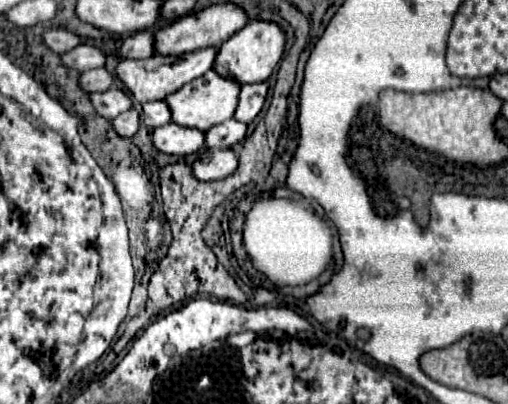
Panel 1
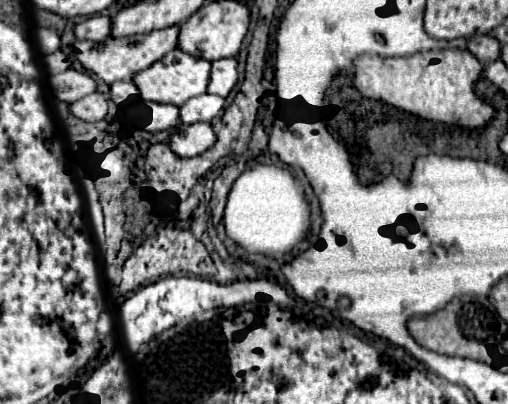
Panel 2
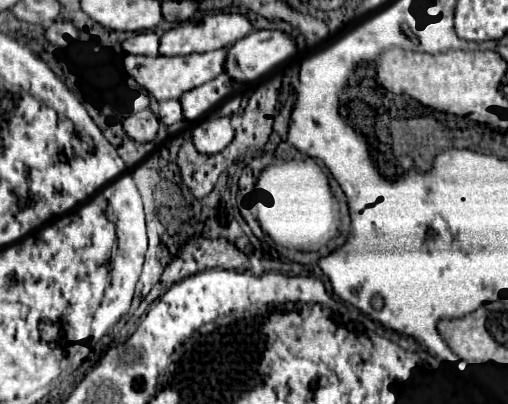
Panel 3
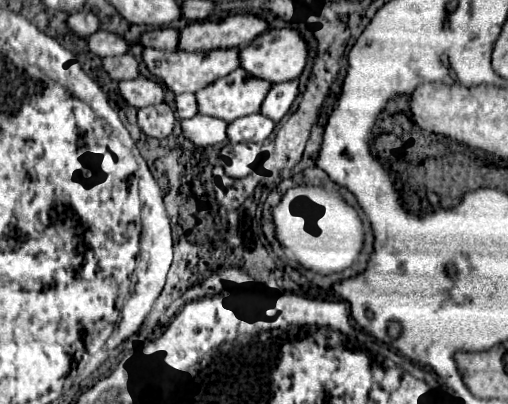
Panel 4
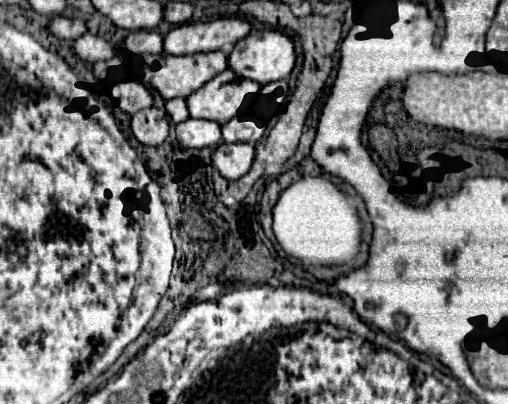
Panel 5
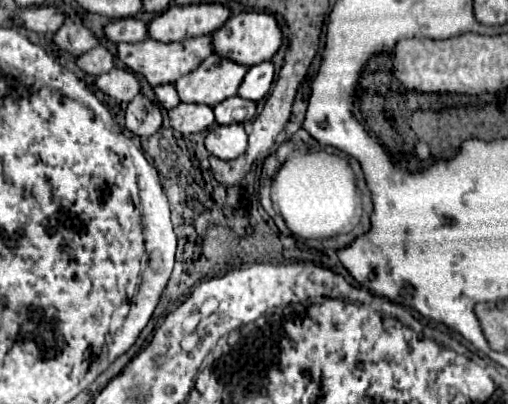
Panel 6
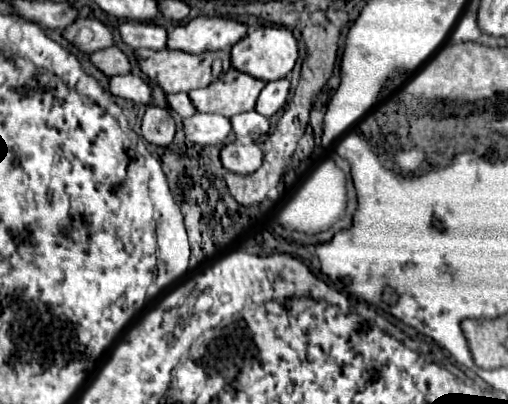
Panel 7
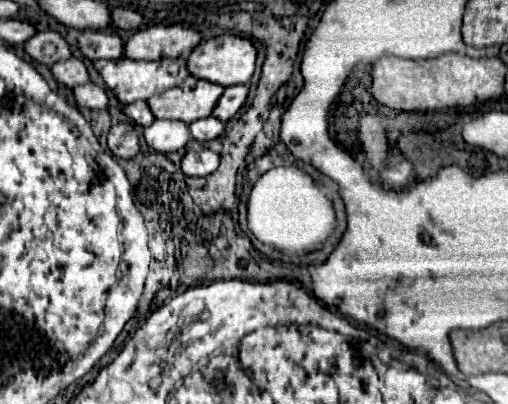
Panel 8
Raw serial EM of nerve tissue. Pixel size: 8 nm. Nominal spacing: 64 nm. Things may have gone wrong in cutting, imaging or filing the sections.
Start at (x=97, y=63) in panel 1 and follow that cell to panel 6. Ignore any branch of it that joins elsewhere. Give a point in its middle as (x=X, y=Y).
(x=75, y=38)

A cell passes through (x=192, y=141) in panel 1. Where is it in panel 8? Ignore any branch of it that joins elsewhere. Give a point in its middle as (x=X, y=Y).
(x=165, y=136)

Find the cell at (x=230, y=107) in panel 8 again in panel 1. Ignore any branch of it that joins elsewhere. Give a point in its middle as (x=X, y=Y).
(x=253, y=97)

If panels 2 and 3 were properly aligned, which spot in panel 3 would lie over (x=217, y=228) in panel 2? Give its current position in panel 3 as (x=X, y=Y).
(x=249, y=223)

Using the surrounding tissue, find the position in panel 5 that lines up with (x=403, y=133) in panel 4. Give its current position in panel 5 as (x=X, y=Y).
(x=400, y=124)

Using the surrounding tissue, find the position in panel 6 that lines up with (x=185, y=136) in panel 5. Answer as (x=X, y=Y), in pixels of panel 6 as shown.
(x=180, y=119)

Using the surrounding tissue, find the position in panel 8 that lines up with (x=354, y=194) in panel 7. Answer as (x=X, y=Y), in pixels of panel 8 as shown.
(x=346, y=214)

